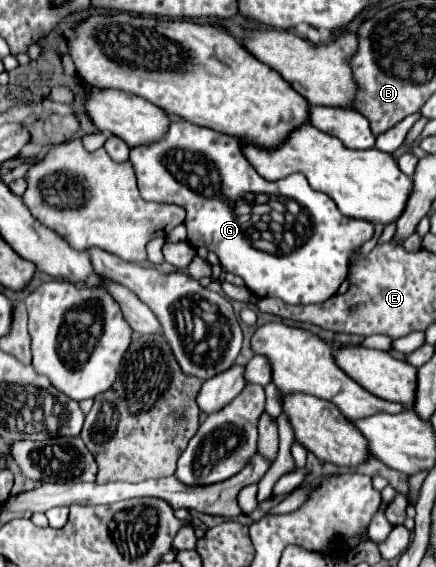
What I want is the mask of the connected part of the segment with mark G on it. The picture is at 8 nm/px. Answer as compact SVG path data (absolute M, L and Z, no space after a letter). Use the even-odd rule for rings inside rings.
M172 120L168 134L158 142L142 144L130 148L130 162L134 166L140 196L148 202L162 204L178 204L186 210L184 226L188 230L188 242L194 248L208 248L218 254L220 264L226 272L240 276L248 290L258 298L276 296L288 304L318 304L334 296L340 284L348 276L348 260L354 248L362 246L374 234L374 224L368 220L342 216L336 204L322 192L310 188L310 184L300 174L292 174L282 178L280 184L264 180L244 158L240 144L236 138L214 132L210 128L202 128L196 124L188 124L186 120ZM202 190L220 190L220 196L206 196ZM272 212L282 212L282 222L272 220ZM258 224L264 224L264 230L270 230L272 240L264 240Z

